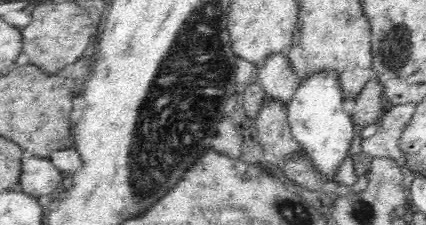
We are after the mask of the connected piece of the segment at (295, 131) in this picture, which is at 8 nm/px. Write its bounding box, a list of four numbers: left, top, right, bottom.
[286,72,354,182]

